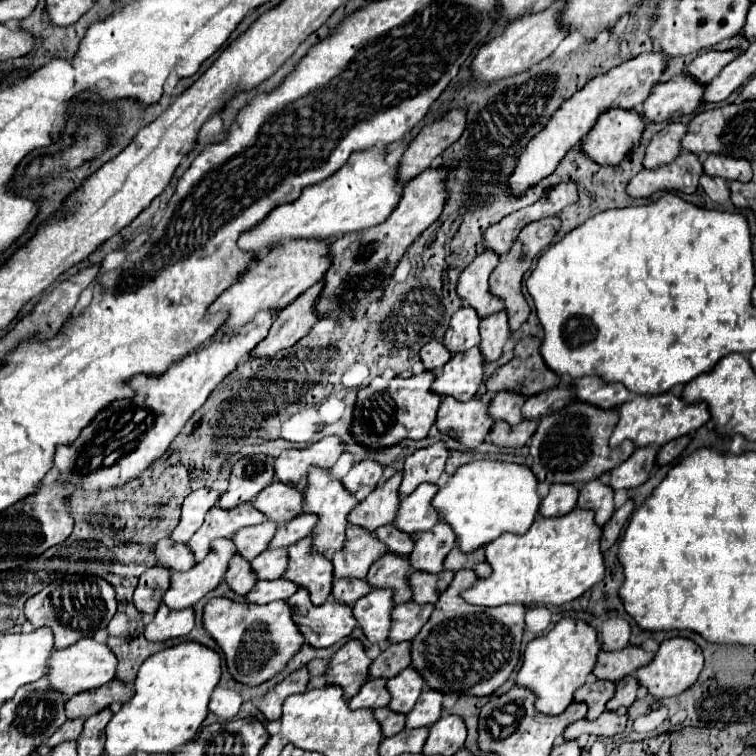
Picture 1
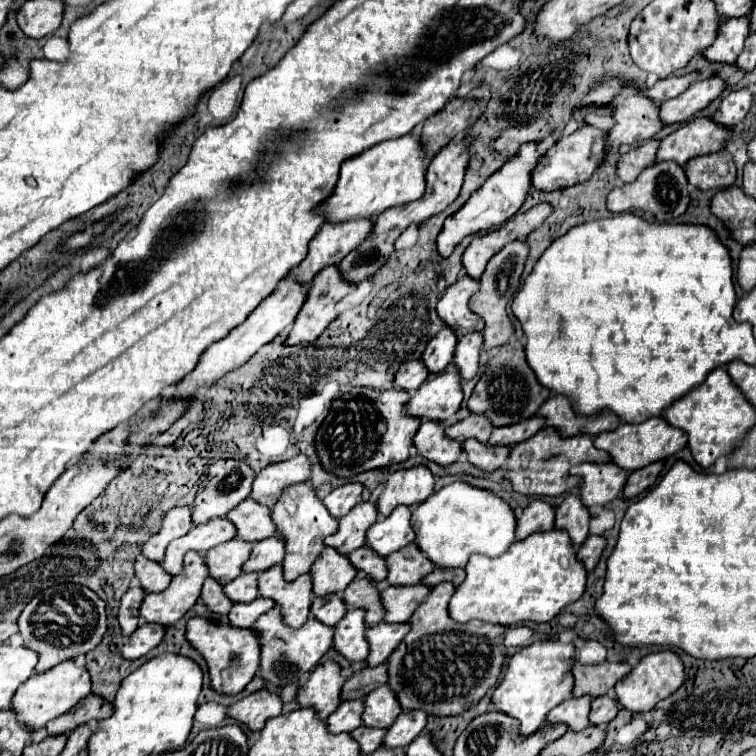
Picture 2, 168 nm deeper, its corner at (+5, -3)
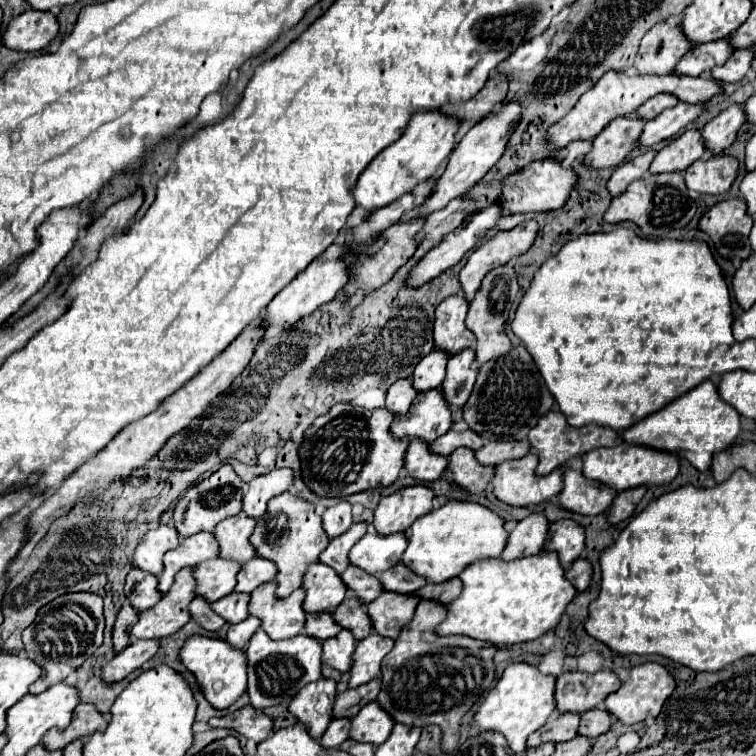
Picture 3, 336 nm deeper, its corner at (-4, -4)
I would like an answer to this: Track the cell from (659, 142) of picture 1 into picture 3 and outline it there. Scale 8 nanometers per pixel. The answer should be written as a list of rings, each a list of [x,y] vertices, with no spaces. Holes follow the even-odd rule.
[[[648,149],[644,153],[640,153],[638,157],[626,161],[626,163],[620,163],[614,171],[614,175],[610,177],[608,181],[608,191],[612,197],[624,193],[628,189],[628,185],[636,179],[642,179],[646,173],[648,173],[648,167],[652,163],[652,159],[656,157],[656,151]]]

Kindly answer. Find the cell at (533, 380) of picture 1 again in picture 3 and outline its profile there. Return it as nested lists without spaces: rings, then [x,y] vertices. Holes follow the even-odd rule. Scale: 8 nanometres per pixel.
[[[524,345],[514,347],[510,353],[484,363],[478,371],[474,391],[464,405],[464,419],[472,431],[488,441],[498,439],[526,439],[528,431],[554,407],[552,393],[546,389],[534,359]]]

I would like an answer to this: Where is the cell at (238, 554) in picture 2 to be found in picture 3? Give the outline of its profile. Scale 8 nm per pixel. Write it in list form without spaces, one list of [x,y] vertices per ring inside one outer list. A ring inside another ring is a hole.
[[[208,559],[194,569],[194,577],[198,581],[196,593],[208,601],[222,599],[232,593],[236,587],[236,575],[240,571],[240,563],[234,559]]]

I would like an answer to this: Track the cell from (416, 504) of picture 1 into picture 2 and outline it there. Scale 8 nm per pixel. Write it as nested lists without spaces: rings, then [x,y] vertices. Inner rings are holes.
[[[397,506],[391,516],[377,520],[365,534],[365,546],[369,546],[373,552],[377,552],[381,558],[387,554],[411,544],[411,510],[407,506]]]

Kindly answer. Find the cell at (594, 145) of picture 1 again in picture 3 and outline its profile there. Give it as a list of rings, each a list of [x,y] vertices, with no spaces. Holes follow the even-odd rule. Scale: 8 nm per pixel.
[[[546,157],[542,161],[534,161],[528,167],[512,173],[502,187],[500,203],[504,209],[504,215],[510,213],[530,213],[530,211],[550,211],[560,209],[574,187],[578,185],[578,175],[572,167],[562,167],[562,163],[554,157]]]

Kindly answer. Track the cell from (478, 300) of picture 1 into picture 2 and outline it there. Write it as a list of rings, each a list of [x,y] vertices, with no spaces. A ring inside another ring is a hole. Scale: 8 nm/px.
[[[463,276],[453,286],[449,286],[443,292],[441,300],[437,302],[439,318],[457,336],[483,330],[483,322],[479,322],[479,318],[475,318],[475,314],[471,314],[471,310],[467,310],[467,302],[475,294],[477,286],[479,286],[477,280]]]

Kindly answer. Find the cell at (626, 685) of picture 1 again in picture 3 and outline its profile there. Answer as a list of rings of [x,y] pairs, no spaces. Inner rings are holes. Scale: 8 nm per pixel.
[[[592,709],[582,715],[580,735],[596,739],[602,733],[606,733],[610,729],[610,725],[612,725],[612,715],[608,715],[606,709]]]

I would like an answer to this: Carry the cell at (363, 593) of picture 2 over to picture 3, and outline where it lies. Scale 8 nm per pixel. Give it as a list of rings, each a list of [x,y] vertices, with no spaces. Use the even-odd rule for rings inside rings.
[[[346,597],[334,611],[334,619],[354,631],[356,639],[364,639],[372,633],[372,619],[368,619],[368,603],[360,603],[360,599]]]

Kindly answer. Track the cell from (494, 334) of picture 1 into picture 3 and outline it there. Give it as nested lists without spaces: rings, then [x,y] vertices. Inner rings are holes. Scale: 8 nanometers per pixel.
[[[474,349],[460,351],[460,355],[450,355],[448,359],[446,379],[440,387],[452,409],[462,407],[472,393],[472,387],[476,383],[476,369],[472,367],[474,361],[476,361]]]

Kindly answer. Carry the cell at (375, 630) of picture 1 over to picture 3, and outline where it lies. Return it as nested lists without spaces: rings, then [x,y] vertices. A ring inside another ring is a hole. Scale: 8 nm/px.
[[[340,631],[336,637],[324,641],[322,659],[328,661],[334,669],[346,673],[352,667],[352,655],[356,651],[356,639],[352,639],[352,631]]]

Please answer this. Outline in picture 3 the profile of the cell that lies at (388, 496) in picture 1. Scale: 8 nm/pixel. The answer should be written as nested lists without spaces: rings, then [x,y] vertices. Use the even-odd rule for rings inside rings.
[[[360,521],[360,523],[354,523],[346,533],[334,537],[334,539],[330,541],[330,545],[322,551],[320,561],[326,563],[326,565],[330,565],[332,569],[336,569],[338,573],[344,573],[346,567],[350,565],[350,563],[348,563],[348,551],[354,547],[354,543],[356,543],[360,537],[364,537],[366,527],[368,527],[368,523],[366,523],[366,521]]]

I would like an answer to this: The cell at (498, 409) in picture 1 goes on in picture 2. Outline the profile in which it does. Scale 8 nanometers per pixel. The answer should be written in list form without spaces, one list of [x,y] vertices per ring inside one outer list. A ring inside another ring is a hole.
[[[471,414],[469,418],[445,428],[445,436],[451,440],[465,440],[465,438],[475,438],[481,444],[487,444],[487,438],[491,434],[493,426],[491,422],[487,422],[487,418],[479,416],[479,414]]]

